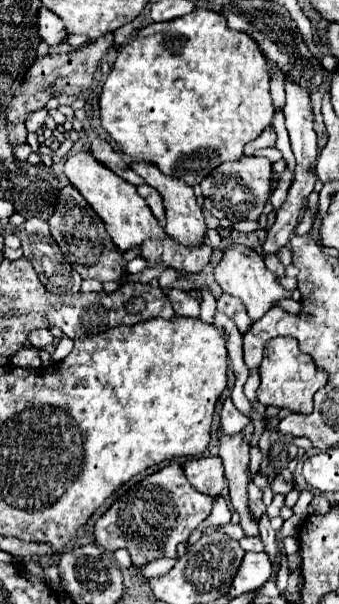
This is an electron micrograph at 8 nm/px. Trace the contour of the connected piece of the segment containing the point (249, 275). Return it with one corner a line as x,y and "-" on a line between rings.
238,243
228,245
222,261
214,267
214,277
216,277
216,283
222,287
224,293
230,293
230,295
242,299
252,321
260,319
272,307
274,301
278,301
282,297
284,299
290,297
290,291
280,287
276,281
276,275
266,269
262,255
256,249
250,249
246,245
238,245

